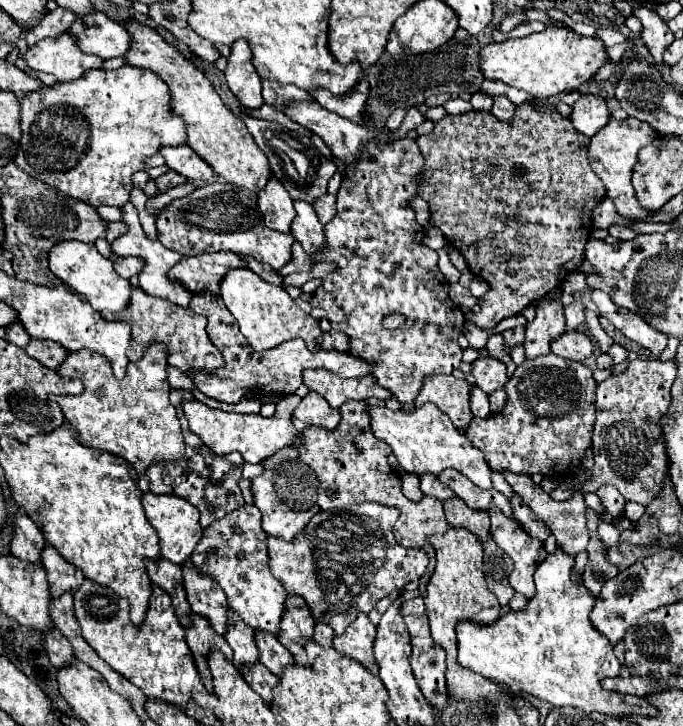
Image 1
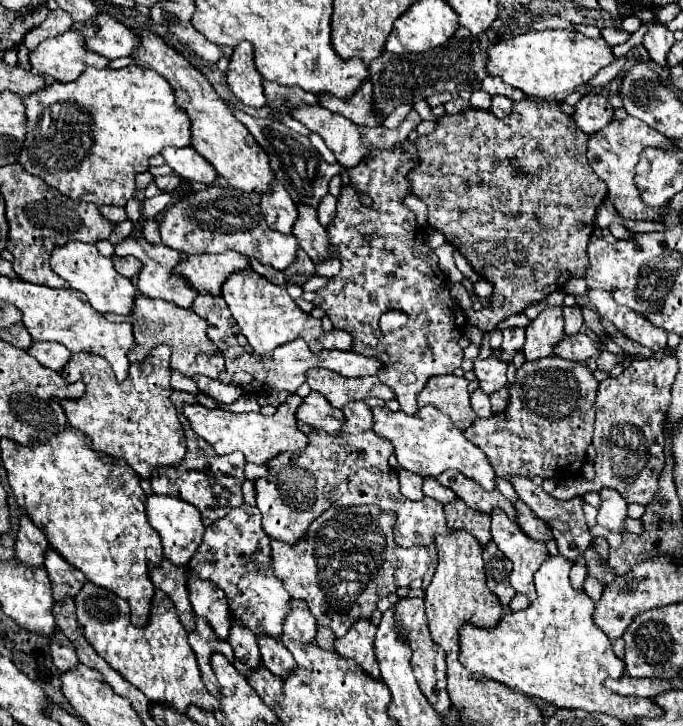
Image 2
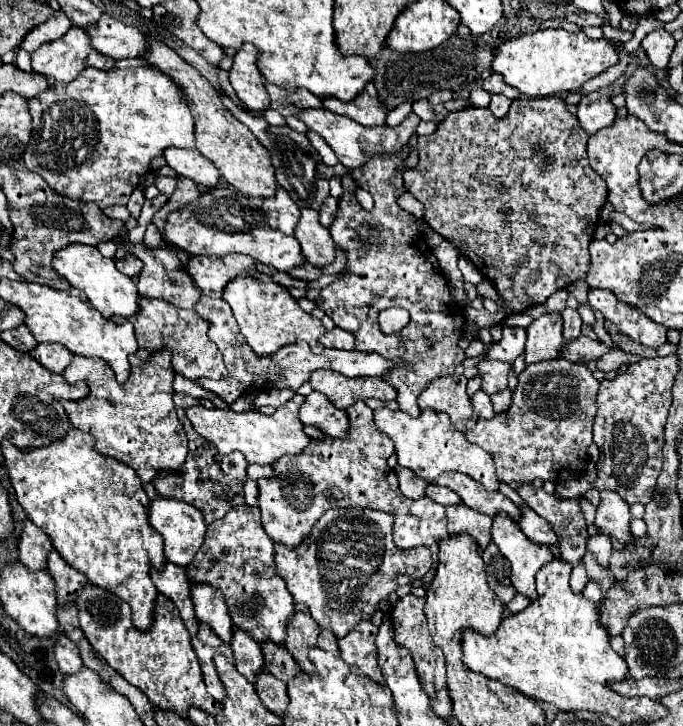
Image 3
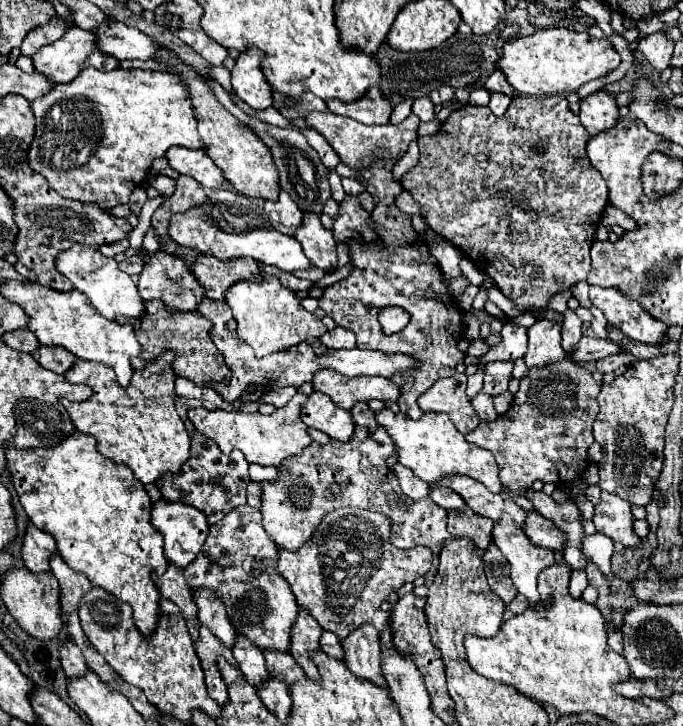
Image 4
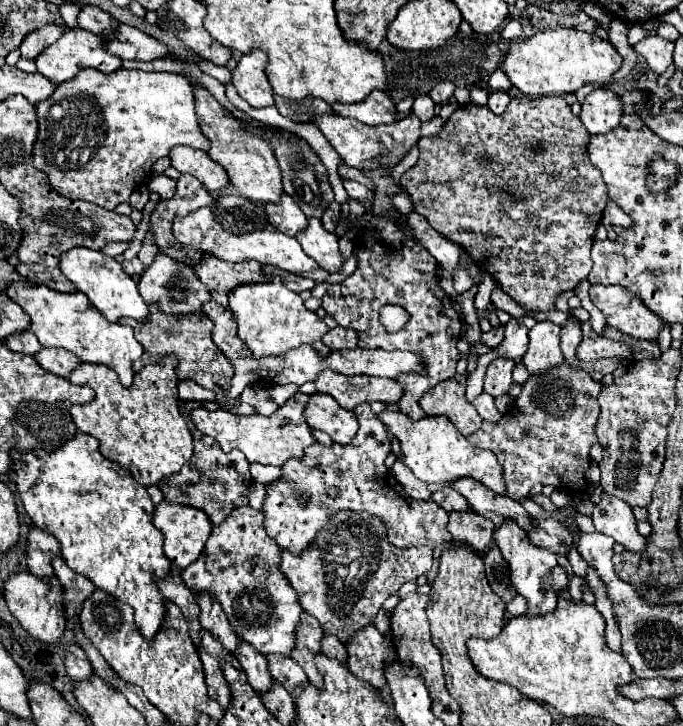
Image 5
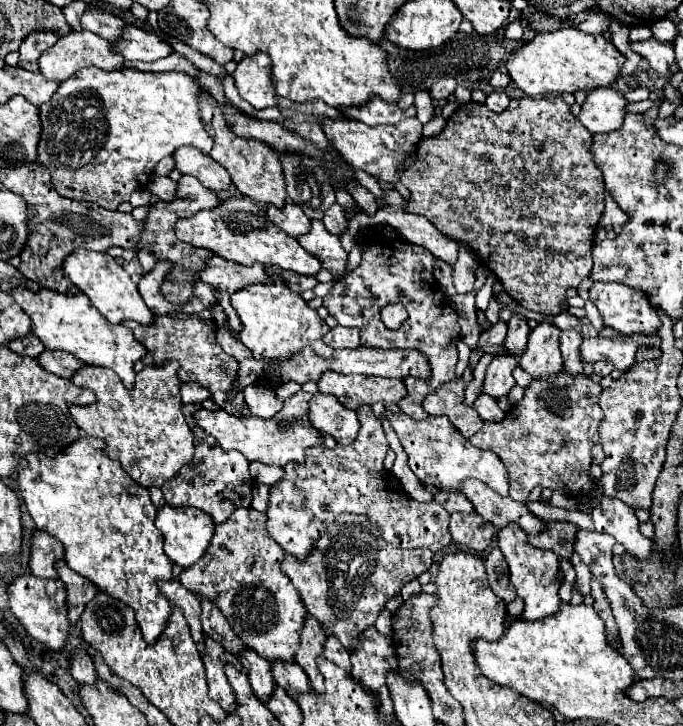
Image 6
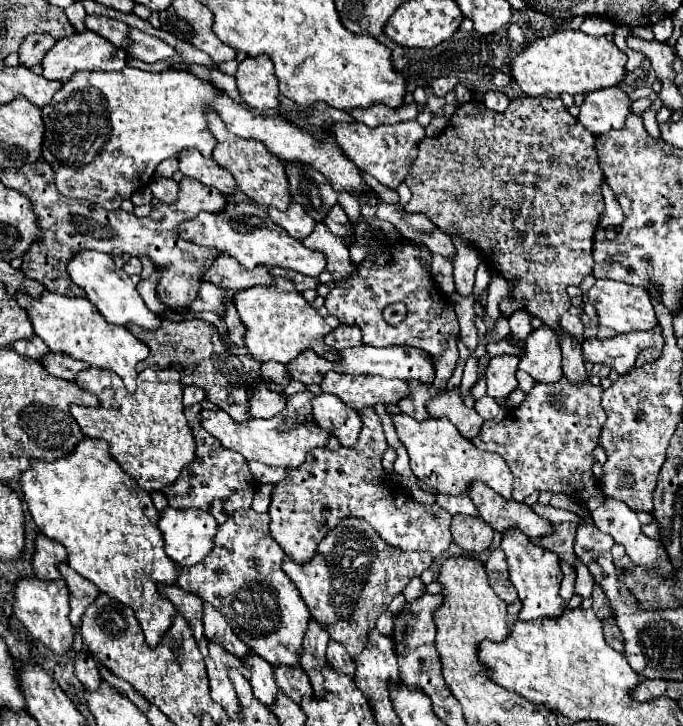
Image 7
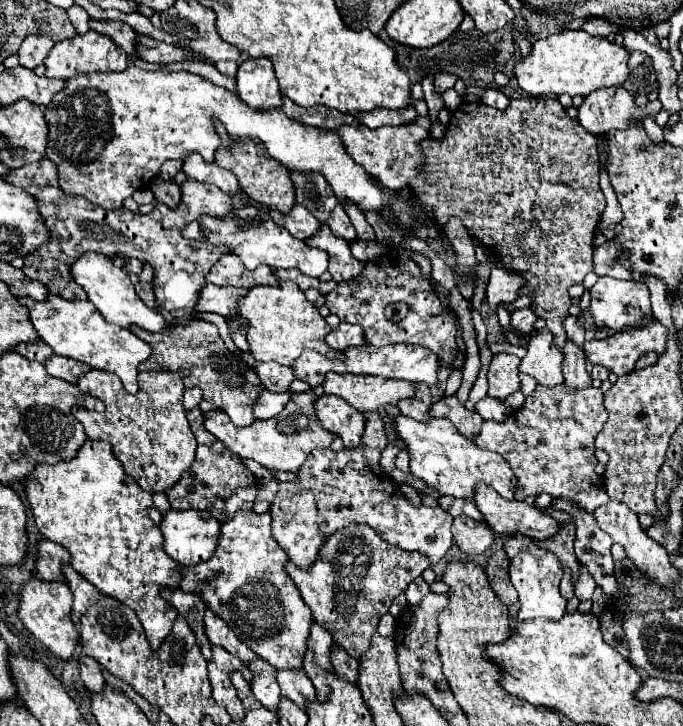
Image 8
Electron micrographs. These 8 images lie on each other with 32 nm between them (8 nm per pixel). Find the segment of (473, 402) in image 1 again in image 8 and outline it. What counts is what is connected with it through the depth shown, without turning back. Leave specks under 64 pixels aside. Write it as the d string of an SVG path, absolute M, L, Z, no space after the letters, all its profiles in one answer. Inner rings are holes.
M486 396L484 400L480 400L476 404L476 412L484 420L494 420L494 422L506 420L506 414L508 414L508 410L504 408L504 402L502 400L496 400L496 398L490 398L490 396Z

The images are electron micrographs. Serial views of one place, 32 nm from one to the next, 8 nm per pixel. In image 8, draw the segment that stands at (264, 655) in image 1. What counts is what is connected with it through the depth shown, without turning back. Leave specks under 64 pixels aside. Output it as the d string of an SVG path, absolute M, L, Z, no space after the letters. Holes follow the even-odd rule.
M278 670L276 674L282 696L292 700L298 708L306 710L308 702L316 702L316 690L310 682L310 678L306 678L304 670Z

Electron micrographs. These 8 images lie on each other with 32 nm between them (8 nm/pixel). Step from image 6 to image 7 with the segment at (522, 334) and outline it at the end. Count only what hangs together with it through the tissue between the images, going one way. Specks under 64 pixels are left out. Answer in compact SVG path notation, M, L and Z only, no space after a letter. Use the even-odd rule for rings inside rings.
M516 310L516 312L510 316L510 342L512 342L512 344L524 346L526 338L528 338L528 335L532 332L530 320L532 320L532 316L530 316L526 310Z

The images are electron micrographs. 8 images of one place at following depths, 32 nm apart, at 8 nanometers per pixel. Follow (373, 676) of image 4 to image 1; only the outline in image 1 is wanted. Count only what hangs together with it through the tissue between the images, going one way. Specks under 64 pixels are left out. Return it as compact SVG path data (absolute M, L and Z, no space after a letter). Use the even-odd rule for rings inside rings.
M360 614L342 636L334 636L334 650L346 654L348 658L354 658L362 666L366 666L366 670L378 676L378 664L374 662L372 652L374 638L376 638L376 626L368 620L368 616Z

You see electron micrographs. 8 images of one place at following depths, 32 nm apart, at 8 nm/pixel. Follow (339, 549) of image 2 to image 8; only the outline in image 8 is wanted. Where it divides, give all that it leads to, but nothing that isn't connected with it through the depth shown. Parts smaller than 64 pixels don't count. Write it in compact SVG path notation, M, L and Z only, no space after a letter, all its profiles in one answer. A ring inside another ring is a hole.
M350 524L336 530L326 540L310 570L300 570L288 562L286 572L300 590L306 606L312 610L314 620L332 634L338 646L358 660L370 648L370 638L376 634L378 622L382 614L388 612L392 600L406 592L408 584L428 566L430 562L424 554L392 546L368 526Z

